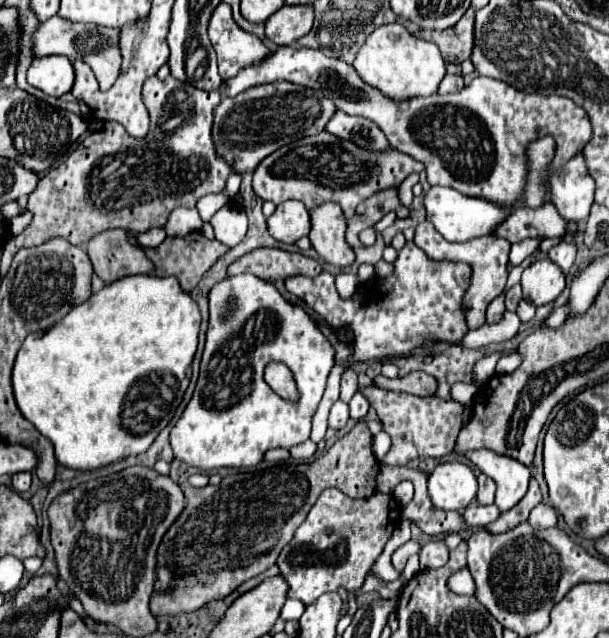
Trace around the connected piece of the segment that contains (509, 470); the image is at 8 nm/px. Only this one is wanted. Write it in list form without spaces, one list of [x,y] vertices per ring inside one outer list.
[[[488,448],[470,452],[468,460],[496,482],[496,506],[500,508],[500,512],[510,510],[522,500],[530,480],[528,466]]]

